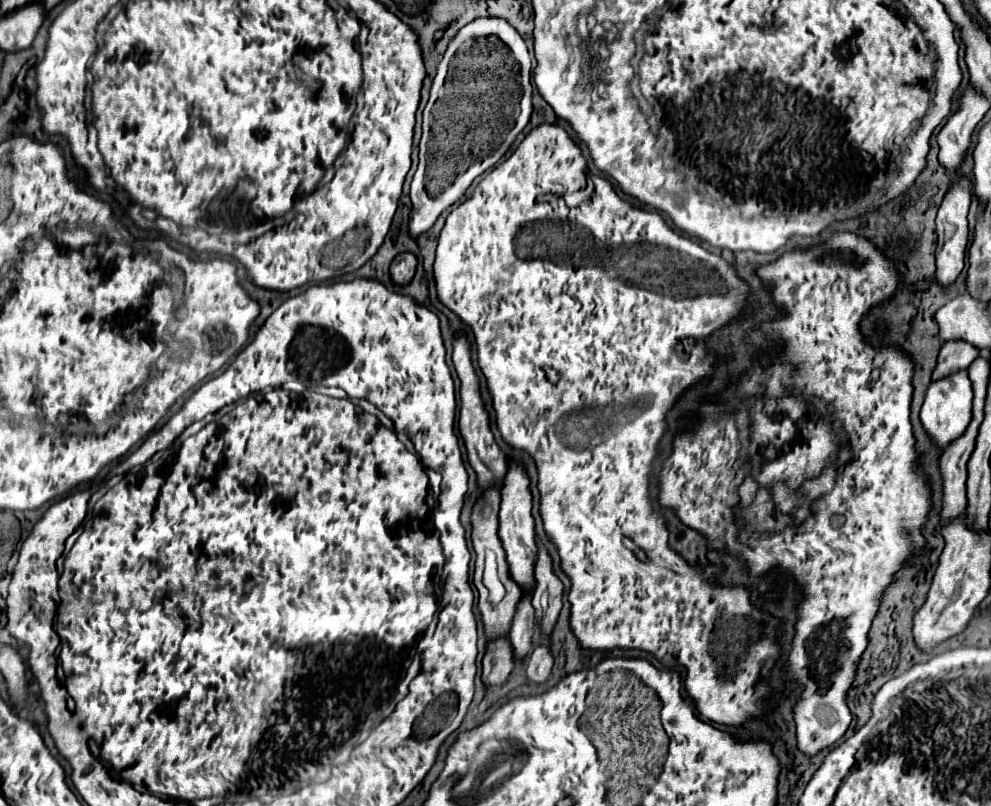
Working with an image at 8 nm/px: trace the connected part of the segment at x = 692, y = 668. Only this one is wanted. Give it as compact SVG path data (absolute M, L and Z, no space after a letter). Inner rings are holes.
M540 125L532 129L526 139L516 147L516 151L500 163L490 175L486 175L474 195L466 199L462 205L454 207L446 219L446 225L438 239L436 249L436 263L434 263L434 279L438 287L440 301L450 307L466 325L472 327L478 347L478 365L488 381L488 389L494 399L498 429L510 445L518 449L526 449L534 455L538 465L538 489L540 489L540 513L544 519L544 529L550 535L552 543L558 547L562 557L562 567L572 581L572 589L568 601L572 603L570 609L570 625L574 635L578 637L582 647L588 649L642 649L654 653L660 661L664 655L676 655L676 661L686 667L686 691L698 703L698 713L703 720L724 723L724 725L740 725L754 715L764 713L764 697L770 693L766 685L768 671L772 669L778 657L778 621L770 615L762 615L756 607L748 601L748 589L724 589L712 585L712 575L716 569L708 569L704 573L694 571L678 553L668 547L668 529L664 523L654 515L656 511L648 499L648 475L652 471L652 459L656 457L656 447L660 437L666 431L664 413L676 401L676 397L694 381L708 377L712 373L712 357L708 357L704 339L716 329L730 321L742 307L748 295L748 285L734 275L734 269L718 255L708 253L698 243L678 235L672 231L666 221L656 211L644 211L634 205L626 205L618 193L614 191L612 183L592 175L586 167L586 161L576 147L576 143L568 137L568 133L558 125ZM632 255L644 255L644 275L640 279L620 279L620 275L612 275L612 271L604 271L606 267L612 269L612 261L630 261ZM684 349L690 353L682 359L678 351ZM544 367L552 367L558 371L560 381L552 385L546 379ZM624 537L631 538L639 543L639 548L645 553L644 559L636 559L636 553L624 547Z

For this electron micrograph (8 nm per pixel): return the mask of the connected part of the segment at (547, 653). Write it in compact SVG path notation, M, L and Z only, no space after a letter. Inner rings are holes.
M538 643L534 647L534 651L530 653L528 657L528 677L536 683L544 683L548 677L550 677L550 671L552 671L552 663L554 663L554 657L552 657L552 651L546 643Z

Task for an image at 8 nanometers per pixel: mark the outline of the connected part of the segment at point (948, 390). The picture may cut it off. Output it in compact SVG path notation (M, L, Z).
M958 371L958 375L948 375L948 379L940 379L940 383L930 383L920 411L920 419L936 447L946 449L950 441L958 439L964 433L972 417L970 407L972 407L972 383L968 379L968 371Z

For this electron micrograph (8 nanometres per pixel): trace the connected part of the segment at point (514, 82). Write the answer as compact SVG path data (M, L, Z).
M476 17L468 25L464 25L448 45L444 59L438 65L438 73L434 77L430 99L424 107L424 125L420 139L420 163L412 179L410 199L412 199L412 219L410 233L420 235L428 231L436 219L452 207L472 181L492 169L516 137L524 131L534 111L532 107L532 57L528 53L526 41L522 35L502 17Z

